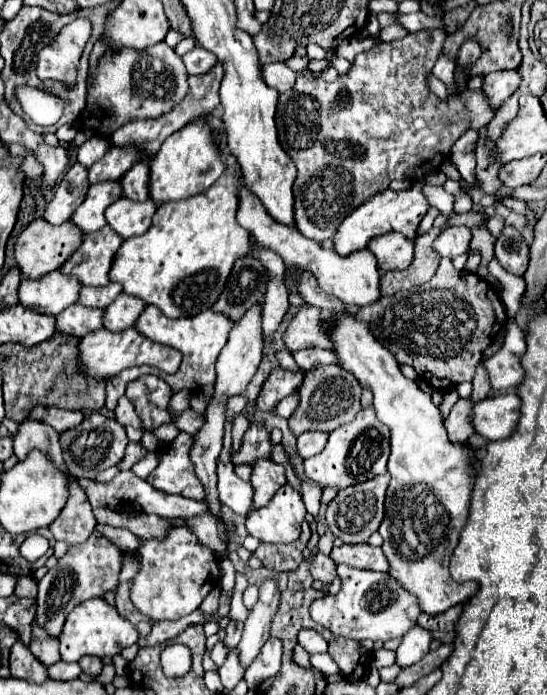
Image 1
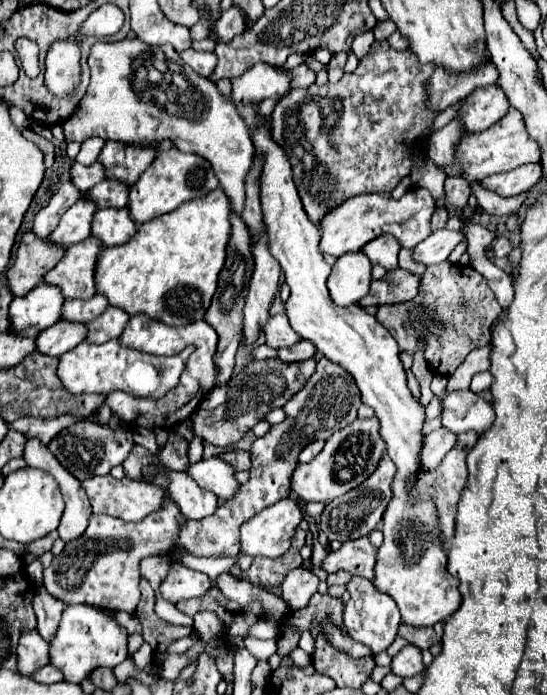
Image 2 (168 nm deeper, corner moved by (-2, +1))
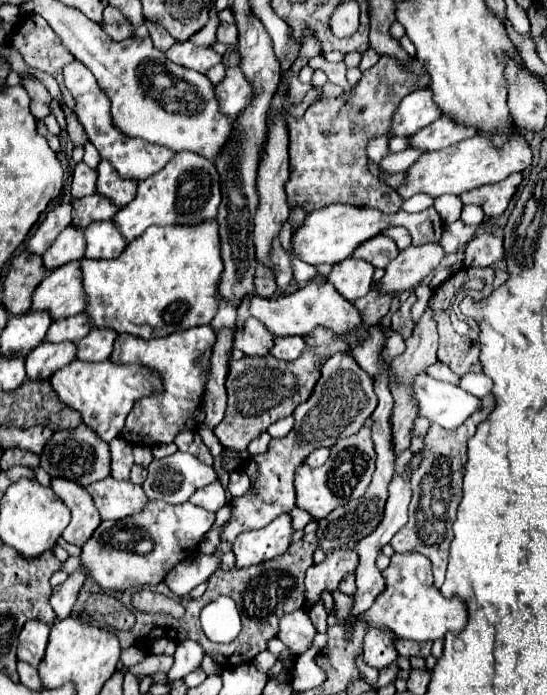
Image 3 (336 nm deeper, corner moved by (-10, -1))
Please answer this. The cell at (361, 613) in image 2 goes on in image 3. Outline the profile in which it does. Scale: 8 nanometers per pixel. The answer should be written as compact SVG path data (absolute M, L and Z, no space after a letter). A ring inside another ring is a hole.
M369 626L367 636L365 636L365 652L363 652L365 664L369 664L375 670L383 670L395 658L397 656L395 656L391 634L387 630L379 630L379 628Z

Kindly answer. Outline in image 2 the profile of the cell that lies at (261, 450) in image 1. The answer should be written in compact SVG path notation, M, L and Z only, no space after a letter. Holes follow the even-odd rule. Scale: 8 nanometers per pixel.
M233 450L229 456L225 452L221 458L227 458L227 462L231 462L237 470L249 470L251 468L251 458L249 458L249 452L245 452L245 450Z

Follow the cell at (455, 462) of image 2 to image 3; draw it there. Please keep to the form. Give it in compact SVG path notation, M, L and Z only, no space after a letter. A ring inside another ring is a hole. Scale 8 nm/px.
M493 402L481 406L473 416L465 420L455 430L439 428L435 432L437 424L431 424L425 434L423 444L423 460L419 468L411 476L411 490L413 498L409 504L409 522L405 528L401 528L393 538L391 546L395 552L419 552L427 556L433 564L433 586L439 588L445 580L445 568L447 568L447 548L451 544L451 528L455 522L455 510L461 502L461 486L463 486L463 470L467 460L467 440L475 434L477 424L485 420L493 412Z

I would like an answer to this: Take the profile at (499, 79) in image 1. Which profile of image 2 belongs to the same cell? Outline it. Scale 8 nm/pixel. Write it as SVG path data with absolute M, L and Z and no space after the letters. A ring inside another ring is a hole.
M499 84L483 86L473 90L467 100L459 106L457 116L461 118L467 132L479 132L493 126L509 110L507 94L503 94Z

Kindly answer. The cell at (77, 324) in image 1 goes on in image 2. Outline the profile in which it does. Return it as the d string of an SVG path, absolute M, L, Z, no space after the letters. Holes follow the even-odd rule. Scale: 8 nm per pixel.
M59 320L57 324L49 326L47 330L43 330L43 334L37 336L37 348L43 354L59 358L61 354L75 348L85 338L87 338L87 324L85 322Z

